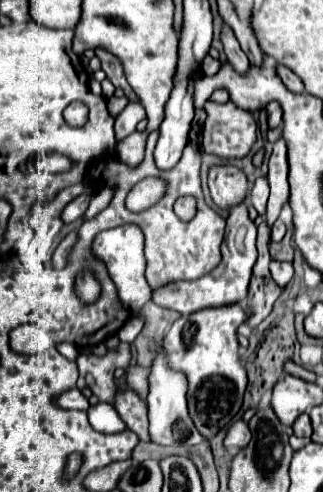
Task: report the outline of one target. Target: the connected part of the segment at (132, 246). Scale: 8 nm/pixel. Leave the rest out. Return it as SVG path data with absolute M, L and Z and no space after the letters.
M126 224L126 226L100 232L92 242L92 254L106 264L108 276L114 280L120 300L132 315L138 314L142 306L152 297L152 290L144 278L146 260L144 260L144 250L142 250L144 240L140 234L142 232L138 230L138 226Z

